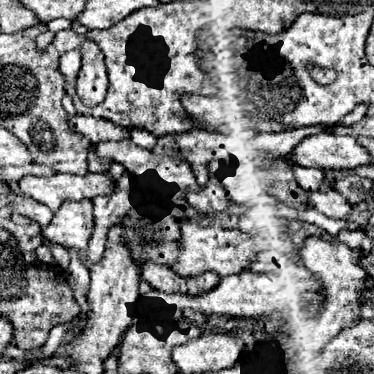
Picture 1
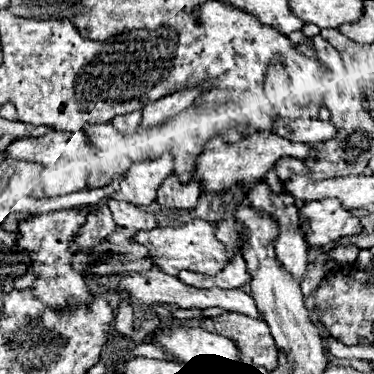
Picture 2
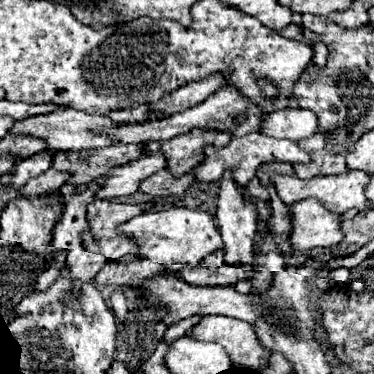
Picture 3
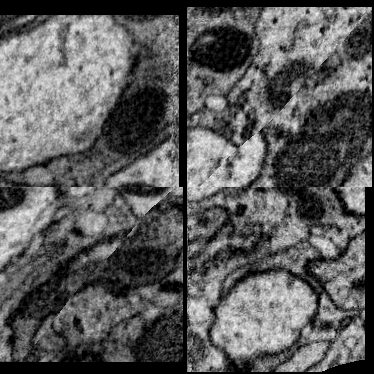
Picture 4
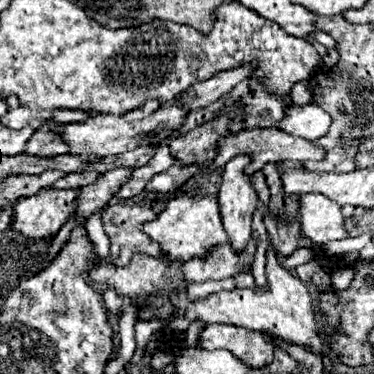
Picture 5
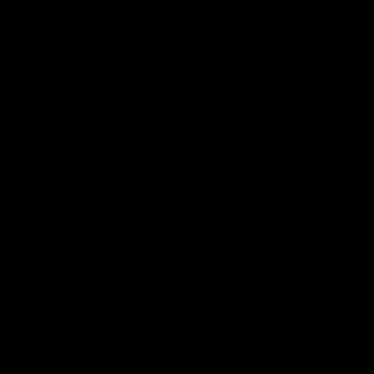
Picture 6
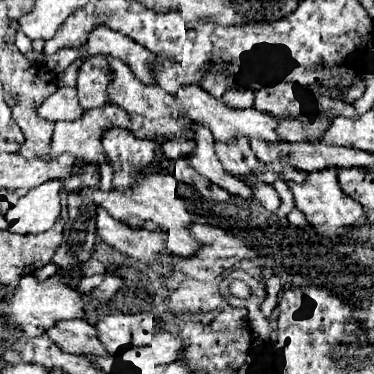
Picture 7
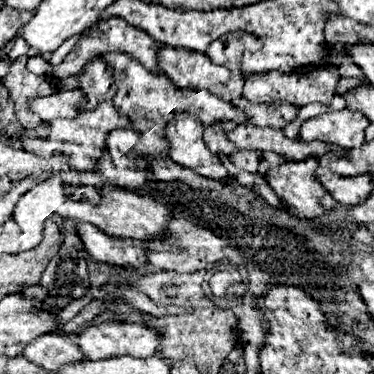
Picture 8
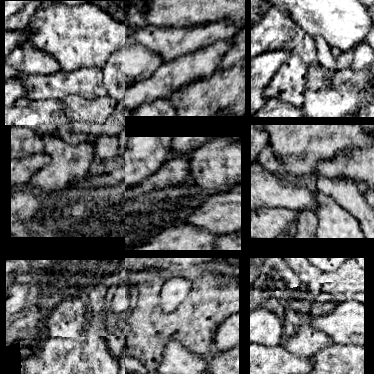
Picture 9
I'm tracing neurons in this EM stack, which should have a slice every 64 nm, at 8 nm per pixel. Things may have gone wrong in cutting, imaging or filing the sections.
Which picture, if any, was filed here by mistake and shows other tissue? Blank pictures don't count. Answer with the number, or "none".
4

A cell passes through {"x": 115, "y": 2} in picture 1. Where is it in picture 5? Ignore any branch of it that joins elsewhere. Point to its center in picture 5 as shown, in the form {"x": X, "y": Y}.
{"x": 274, "y": 2}

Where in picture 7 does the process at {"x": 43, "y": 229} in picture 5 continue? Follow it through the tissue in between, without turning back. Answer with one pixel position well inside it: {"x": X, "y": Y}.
{"x": 331, "y": 214}

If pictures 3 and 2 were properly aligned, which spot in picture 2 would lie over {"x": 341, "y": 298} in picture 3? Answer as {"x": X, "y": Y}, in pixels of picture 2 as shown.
{"x": 346, "y": 284}

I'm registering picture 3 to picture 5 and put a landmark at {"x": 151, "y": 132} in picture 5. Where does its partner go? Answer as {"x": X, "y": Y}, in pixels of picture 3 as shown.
{"x": 142, "y": 128}

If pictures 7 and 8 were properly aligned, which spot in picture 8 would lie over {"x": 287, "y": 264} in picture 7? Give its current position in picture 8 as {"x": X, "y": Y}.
{"x": 269, "y": 259}

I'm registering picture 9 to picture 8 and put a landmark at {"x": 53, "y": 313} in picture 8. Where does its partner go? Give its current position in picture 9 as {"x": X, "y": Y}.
{"x": 301, "y": 311}

